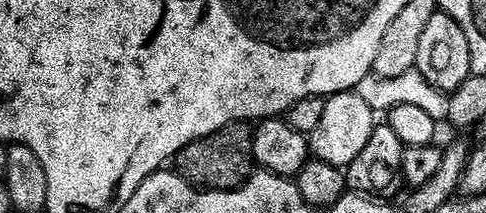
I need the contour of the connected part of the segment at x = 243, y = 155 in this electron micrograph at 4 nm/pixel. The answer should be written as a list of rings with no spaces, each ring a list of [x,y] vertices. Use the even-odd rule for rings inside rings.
[[[230,122],[226,128],[206,136],[202,140],[194,140],[194,144],[182,148],[182,152],[176,154],[174,159],[175,173],[201,191],[238,189],[254,173],[253,133],[254,130],[251,125],[242,122]]]

